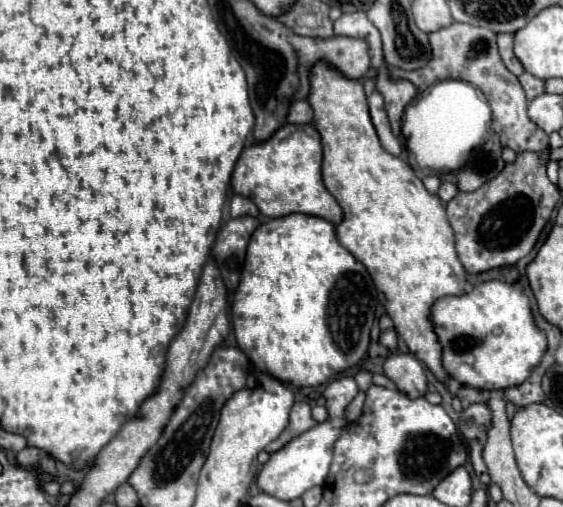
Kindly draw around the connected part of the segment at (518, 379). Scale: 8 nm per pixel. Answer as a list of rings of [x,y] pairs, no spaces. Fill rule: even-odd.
[[[486,281],[470,293],[440,297],[430,307],[430,321],[442,345],[442,367],[452,379],[474,389],[520,385],[546,351],[546,335],[534,325],[528,297],[504,281]]]

